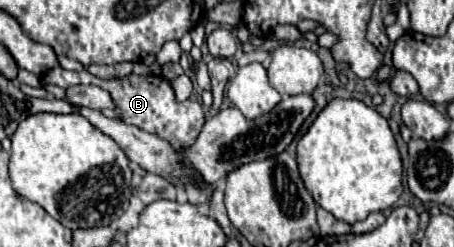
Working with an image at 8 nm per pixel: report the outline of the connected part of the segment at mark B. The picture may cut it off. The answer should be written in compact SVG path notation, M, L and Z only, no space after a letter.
M55 67L51 69L45 77L43 77L43 83L45 85L59 85L59 87L69 87L69 85L79 85L79 83L85 83L85 85L97 85L105 91L109 91L113 103L115 103L115 113L119 117L119 121L127 123L127 125L135 125L147 133L153 133L153 135L159 135L163 141L167 141L181 157L183 165L185 167L193 167L189 157L187 157L187 147L191 147L191 143L195 143L195 139L199 137L199 131L203 129L203 123L205 123L205 111L203 111L203 105L199 101L177 101L175 97L175 91L173 91L173 85L171 81L167 81L165 77L159 77L159 75L129 75L125 79L99 79L99 77L93 77L89 71L65 71L63 67Z

